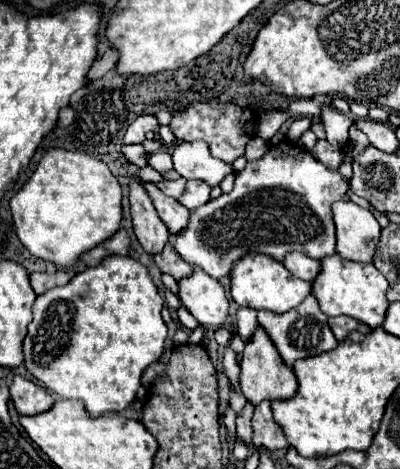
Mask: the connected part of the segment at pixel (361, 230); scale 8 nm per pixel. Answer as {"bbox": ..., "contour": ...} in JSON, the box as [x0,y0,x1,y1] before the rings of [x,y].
{"bbox":[332,200,380,262],"contour":[[[346,200],[332,204],[332,214],[338,238],[336,252],[346,260],[372,262],[380,238],[380,224],[374,214]]]}

